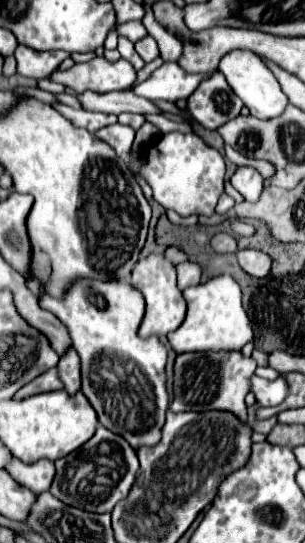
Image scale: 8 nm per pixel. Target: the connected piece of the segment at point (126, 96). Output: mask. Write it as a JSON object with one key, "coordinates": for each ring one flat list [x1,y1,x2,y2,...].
{"coordinates":[[84,91,78,93,76,99,86,111,100,111,114,115,120,115,124,111,140,113,140,115,162,115,162,109,158,105,154,105,144,97,136,97,132,91,112,91,112,93]]}

